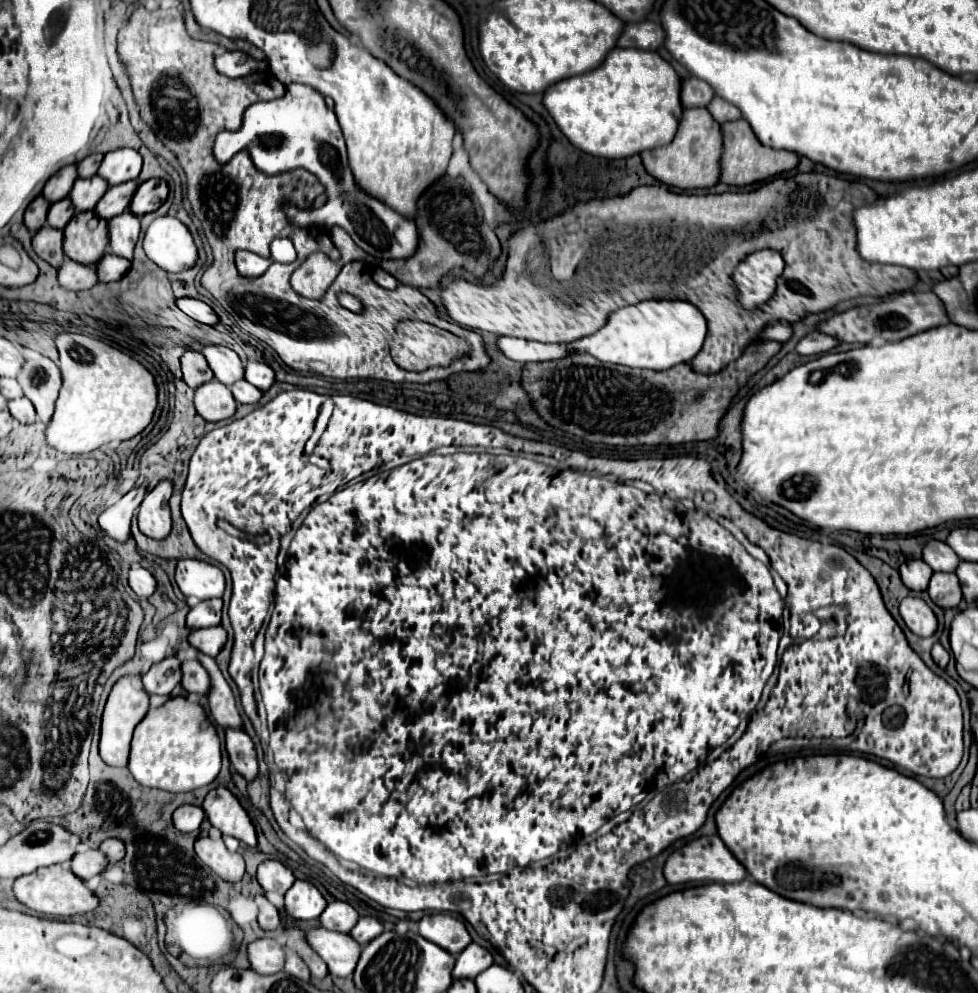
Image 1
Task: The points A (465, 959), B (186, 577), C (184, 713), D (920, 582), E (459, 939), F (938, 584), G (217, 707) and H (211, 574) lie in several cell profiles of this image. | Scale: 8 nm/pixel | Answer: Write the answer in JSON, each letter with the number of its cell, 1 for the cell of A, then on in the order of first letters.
{"A":1,"B":2,"C":3,"D":4,"E":5,"F":6,"G":7,"H":2}

